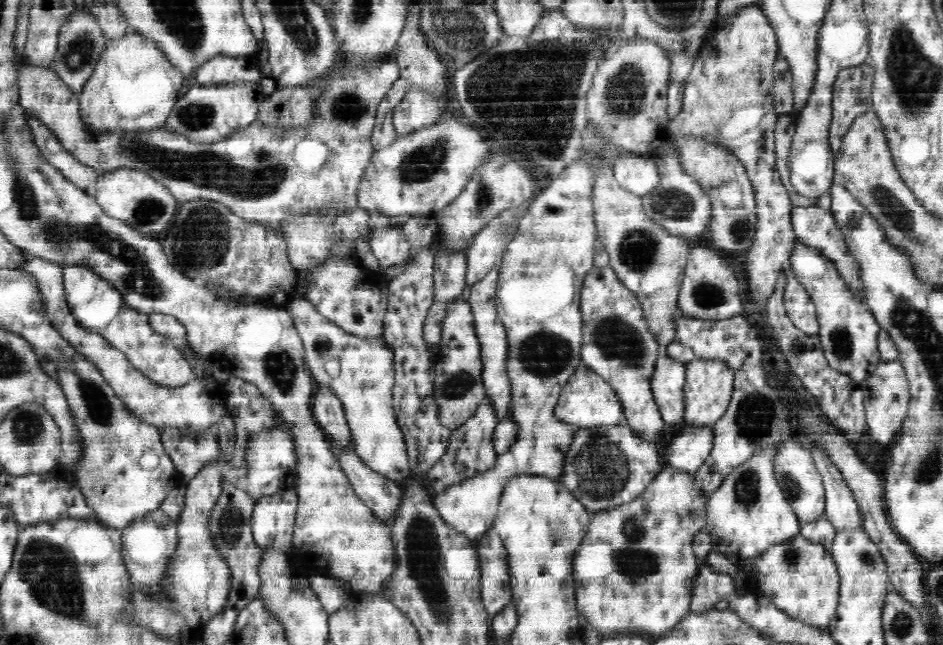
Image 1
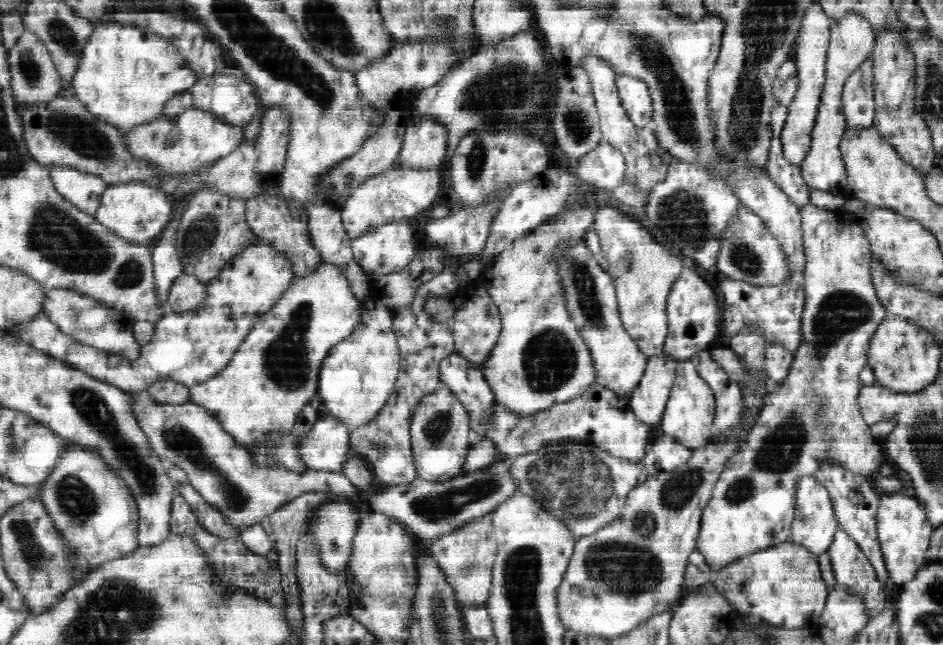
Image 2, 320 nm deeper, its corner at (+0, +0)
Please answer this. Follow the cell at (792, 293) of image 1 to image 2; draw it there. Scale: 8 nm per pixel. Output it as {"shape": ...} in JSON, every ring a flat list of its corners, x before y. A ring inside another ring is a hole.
{"shape":[[788,278,780,286,756,286,741,280,724,279,720,285,724,322,721,327,723,336,732,338,744,326,759,326,767,344,781,344,786,350,794,352,803,341,801,322,804,314,805,289]]}

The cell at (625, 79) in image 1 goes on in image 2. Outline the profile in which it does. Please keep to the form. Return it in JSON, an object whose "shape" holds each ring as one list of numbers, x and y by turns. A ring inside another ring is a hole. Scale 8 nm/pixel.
{"shape":[[620,74,615,81,629,119,638,129,650,127,653,106,647,83,642,78,632,78,630,74]]}

